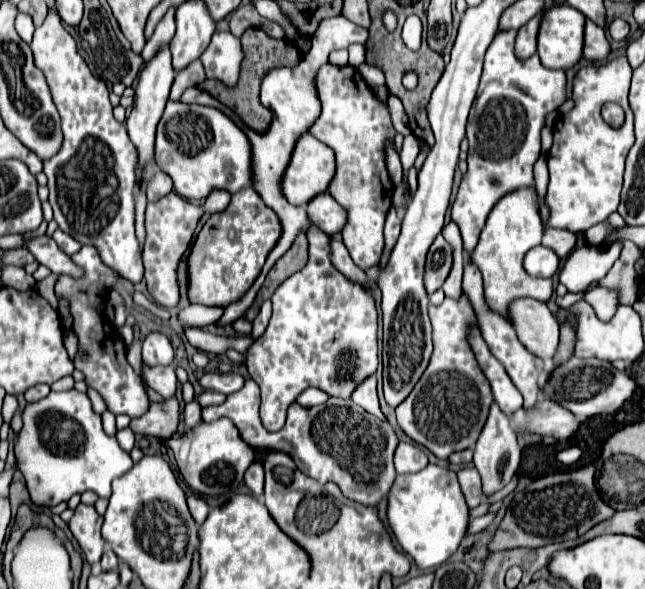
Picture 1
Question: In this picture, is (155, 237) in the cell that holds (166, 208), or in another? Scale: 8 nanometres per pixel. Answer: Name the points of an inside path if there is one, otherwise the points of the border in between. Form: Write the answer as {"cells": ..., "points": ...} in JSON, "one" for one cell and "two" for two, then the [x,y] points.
{"cells":"one","points":[[159,242]]}

